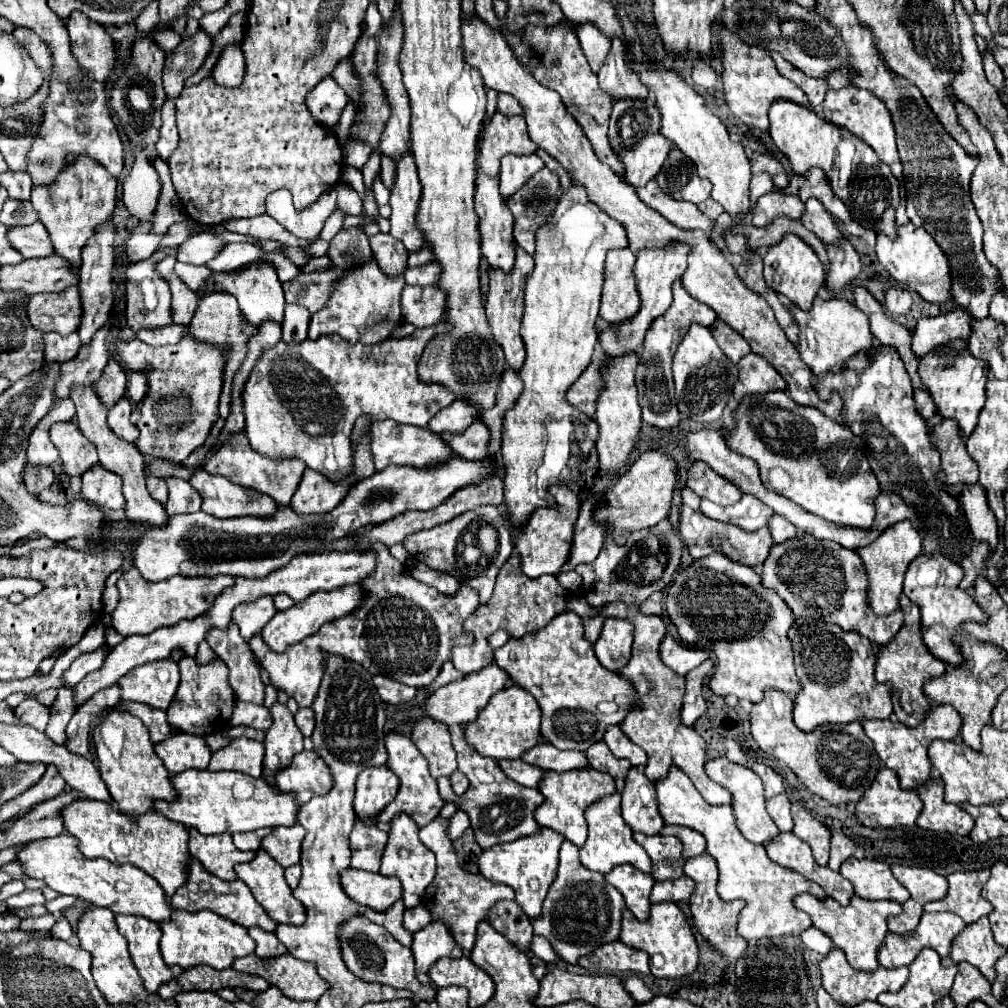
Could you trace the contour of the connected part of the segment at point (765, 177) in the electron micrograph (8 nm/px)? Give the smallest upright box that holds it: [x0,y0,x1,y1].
[751,172,775,202]

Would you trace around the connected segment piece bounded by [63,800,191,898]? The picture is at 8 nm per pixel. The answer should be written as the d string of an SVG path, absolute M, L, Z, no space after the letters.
M77 800L63 810L63 822L69 834L79 840L79 850L87 858L105 858L113 864L133 864L153 876L165 890L167 898L179 886L185 886L189 874L189 834L183 824L167 820L157 812L147 812L139 820L129 820L109 802Z

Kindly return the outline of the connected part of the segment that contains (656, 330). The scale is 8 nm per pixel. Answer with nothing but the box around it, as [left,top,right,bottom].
[635,282,717,430]

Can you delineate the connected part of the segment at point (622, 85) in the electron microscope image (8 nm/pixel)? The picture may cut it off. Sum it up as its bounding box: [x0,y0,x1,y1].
[599,36,649,100]

